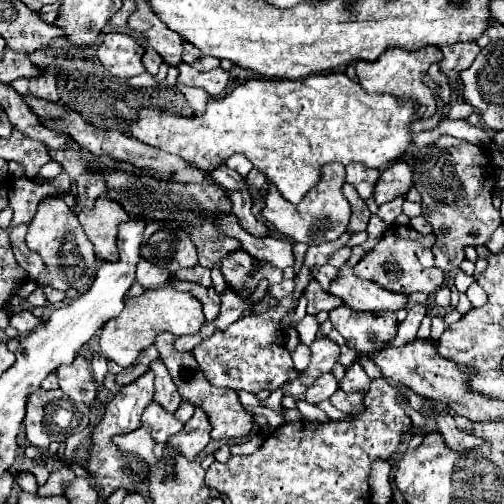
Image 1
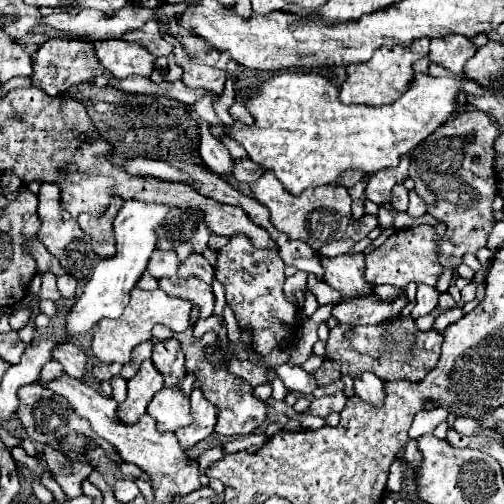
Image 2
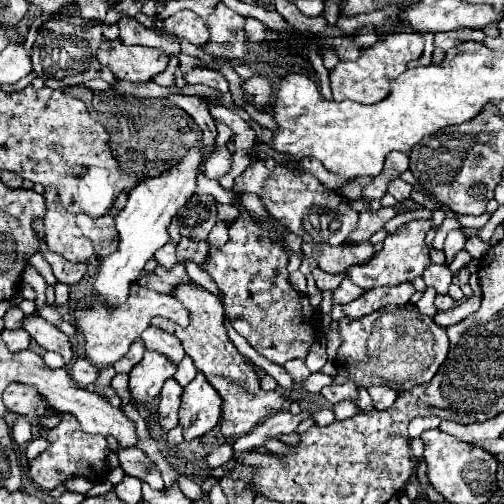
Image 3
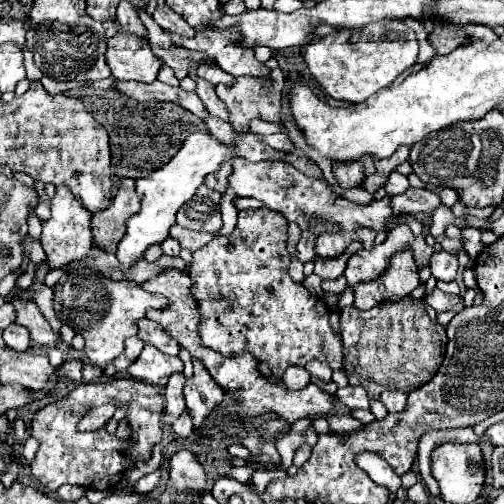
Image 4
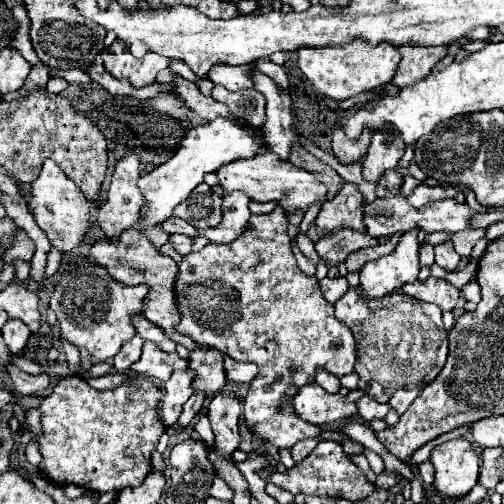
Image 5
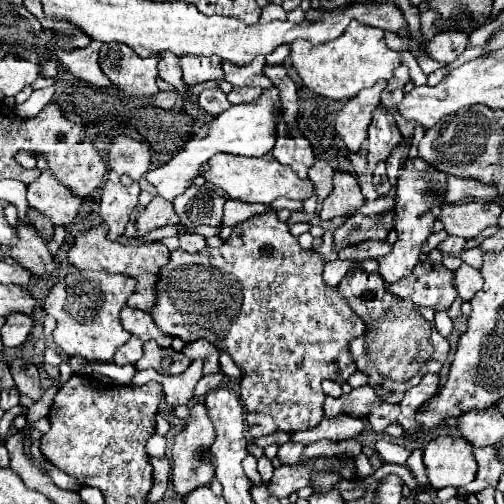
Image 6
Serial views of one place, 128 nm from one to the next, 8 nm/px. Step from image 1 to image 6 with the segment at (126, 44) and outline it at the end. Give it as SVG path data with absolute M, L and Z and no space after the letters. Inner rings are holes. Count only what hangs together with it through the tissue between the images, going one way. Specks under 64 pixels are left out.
M102 44L98 62L118 90L134 96L152 96L160 90L156 86L158 60L158 56L140 58L126 44Z

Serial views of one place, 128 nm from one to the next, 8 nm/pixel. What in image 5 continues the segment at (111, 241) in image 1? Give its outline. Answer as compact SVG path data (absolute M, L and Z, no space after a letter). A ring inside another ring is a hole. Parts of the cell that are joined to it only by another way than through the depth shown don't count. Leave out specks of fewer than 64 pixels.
M126 154L116 162L108 198L98 210L98 226L108 238L118 238L124 230L134 226L140 218L140 206L144 202L138 188L140 178L140 158L136 154Z

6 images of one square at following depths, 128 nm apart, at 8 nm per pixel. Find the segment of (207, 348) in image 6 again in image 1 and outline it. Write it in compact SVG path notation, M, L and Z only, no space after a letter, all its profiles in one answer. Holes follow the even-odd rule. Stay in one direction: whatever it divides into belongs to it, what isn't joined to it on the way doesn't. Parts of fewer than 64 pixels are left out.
M200 408L194 410L194 416L186 422L186 426L178 434L170 436L170 446L174 450L180 450L188 460L200 454L208 442L210 442L210 420L208 414Z

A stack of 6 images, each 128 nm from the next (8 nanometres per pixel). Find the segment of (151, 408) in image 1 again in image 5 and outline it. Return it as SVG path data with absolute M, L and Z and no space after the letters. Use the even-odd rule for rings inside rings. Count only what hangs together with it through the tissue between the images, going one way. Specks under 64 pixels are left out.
M192 370L172 372L164 382L164 400L162 400L162 422L172 426L178 422L184 402L192 396Z

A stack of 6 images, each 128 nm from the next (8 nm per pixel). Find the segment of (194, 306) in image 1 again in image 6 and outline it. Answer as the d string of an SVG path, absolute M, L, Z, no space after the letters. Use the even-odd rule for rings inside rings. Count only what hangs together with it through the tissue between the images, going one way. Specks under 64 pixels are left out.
M62 260L60 280L44 302L44 310L58 322L52 334L54 342L70 356L82 356L92 362L110 362L114 352L130 340L130 334L120 324L120 310L134 292L134 286L136 280L128 276L78 270Z

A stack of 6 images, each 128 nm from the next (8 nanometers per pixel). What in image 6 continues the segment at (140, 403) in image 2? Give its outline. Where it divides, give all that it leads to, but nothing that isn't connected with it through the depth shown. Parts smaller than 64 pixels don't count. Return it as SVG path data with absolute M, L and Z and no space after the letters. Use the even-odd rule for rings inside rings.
M156 340L144 342L144 356L134 364L138 370L154 368L162 374L180 374L190 366L190 360L172 348L160 348Z

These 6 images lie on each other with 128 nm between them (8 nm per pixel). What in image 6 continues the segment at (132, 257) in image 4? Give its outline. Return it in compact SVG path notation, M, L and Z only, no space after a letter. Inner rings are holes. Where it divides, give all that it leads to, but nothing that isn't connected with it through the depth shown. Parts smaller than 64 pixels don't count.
M276 86L264 90L256 102L230 106L226 112L216 116L208 126L198 128L194 132L194 138L188 140L184 150L178 152L170 162L150 170L146 174L146 180L156 186L160 196L174 200L190 186L190 180L194 176L198 176L208 166L206 162L214 154L228 152L228 154L240 154L240 156L262 156L262 154L270 152L274 148L274 142L276 142L276 128L282 120L282 114L284 114L282 96L280 96L280 90Z

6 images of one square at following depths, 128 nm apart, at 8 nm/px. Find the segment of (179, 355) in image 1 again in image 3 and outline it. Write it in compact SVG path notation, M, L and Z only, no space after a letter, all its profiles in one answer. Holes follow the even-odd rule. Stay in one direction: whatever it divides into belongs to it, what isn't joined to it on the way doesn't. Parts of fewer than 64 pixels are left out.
M182 282L172 292L174 298L178 298L182 304L186 304L186 310L190 312L190 324L186 328L180 328L180 324L164 318L154 318L152 326L160 326L168 332L172 332L184 346L186 354L194 360L194 366L206 376L206 380L214 386L214 390L222 398L222 434L224 436L244 436L248 434L258 422L262 422L266 416L272 416L286 408L290 402L280 390L264 390L260 386L260 376L256 372L256 366L248 362L236 346L230 342L224 326L224 308L216 294L208 292L200 284L194 282Z

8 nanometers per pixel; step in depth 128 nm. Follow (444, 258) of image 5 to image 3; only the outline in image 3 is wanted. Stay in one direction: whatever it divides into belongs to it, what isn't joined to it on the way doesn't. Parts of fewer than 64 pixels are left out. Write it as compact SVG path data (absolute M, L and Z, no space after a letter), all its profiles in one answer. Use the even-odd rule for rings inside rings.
M430 264L424 274L422 274L426 286L434 286L438 294L446 294L448 292L448 286L452 284L452 270L448 264Z

